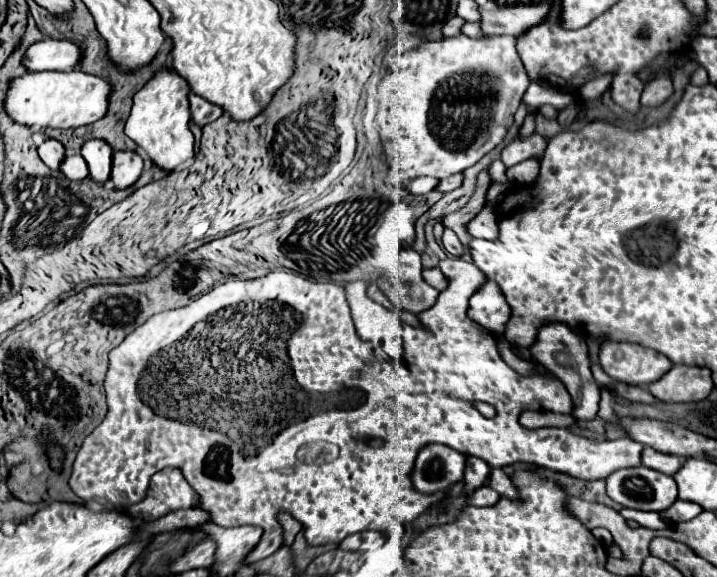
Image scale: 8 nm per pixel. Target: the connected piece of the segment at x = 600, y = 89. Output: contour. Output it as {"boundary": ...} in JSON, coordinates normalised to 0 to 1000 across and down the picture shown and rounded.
{"boundary":[[[849,130],[847,133],[835,133],[835,137],[830,137],[830,140],[821,140],[819,147],[813,147],[813,154],[808,154],[808,161],[810,161],[810,168],[816,172],[816,175],[824,175],[824,172],[833,172],[833,168],[838,168],[844,158],[847,158],[847,151],[849,151]]]}

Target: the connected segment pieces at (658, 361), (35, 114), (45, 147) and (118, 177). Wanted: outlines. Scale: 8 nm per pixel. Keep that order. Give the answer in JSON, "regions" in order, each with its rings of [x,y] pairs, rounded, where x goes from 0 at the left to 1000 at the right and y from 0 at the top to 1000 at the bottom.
{"regions":[[[[838,591],[835,629],[852,657],[883,667],[916,660],[939,636],[925,612],[872,591]]],[[[119,123],[38,127],[15,140],[7,185],[13,199],[32,217],[105,224],[138,210],[138,203],[146,203],[152,189],[152,158],[155,147],[144,133],[130,133]]],[[[66,241],[60,251],[54,251],[54,272],[57,279],[63,279],[63,286],[68,286],[68,293],[85,293],[91,255],[77,241]]],[[[166,262],[158,265],[158,293],[155,293],[155,314],[158,324],[180,328],[199,300],[199,276],[185,262]]]]}

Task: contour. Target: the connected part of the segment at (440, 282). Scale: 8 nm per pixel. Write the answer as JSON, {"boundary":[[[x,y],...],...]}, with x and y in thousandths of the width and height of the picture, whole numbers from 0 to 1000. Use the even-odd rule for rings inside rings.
{"boundary":[[[607,463],[607,466],[593,466],[590,470],[590,484],[601,494],[601,497],[607,497],[609,504],[618,504],[618,501],[623,501],[623,480]]]}

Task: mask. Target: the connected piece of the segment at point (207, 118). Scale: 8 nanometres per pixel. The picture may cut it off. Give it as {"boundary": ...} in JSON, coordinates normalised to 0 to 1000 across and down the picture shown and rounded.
{"boundary":[[[266,161],[264,165],[264,175],[266,175],[266,206],[278,217],[278,220],[286,220],[291,213],[297,213],[300,206],[305,206],[311,199],[311,189],[286,175],[283,168]]]}

